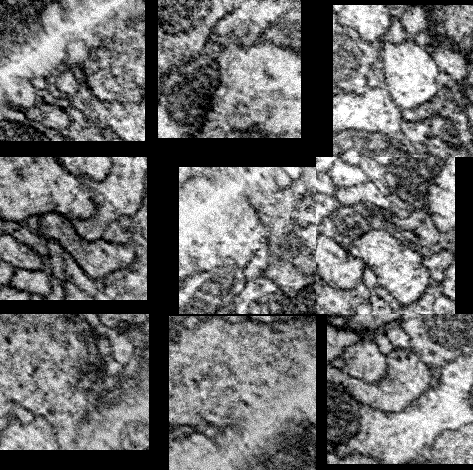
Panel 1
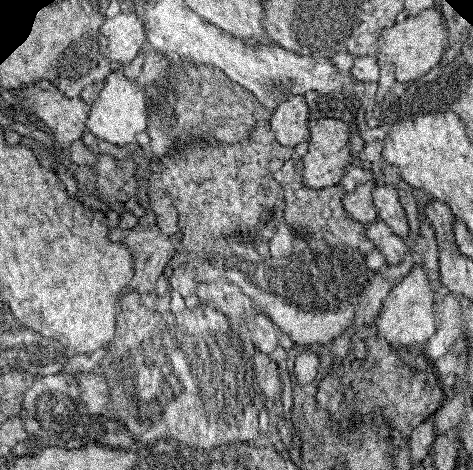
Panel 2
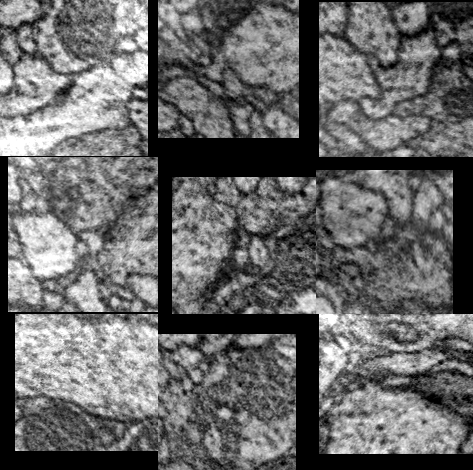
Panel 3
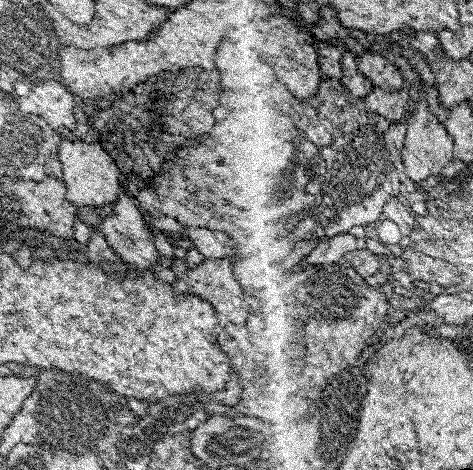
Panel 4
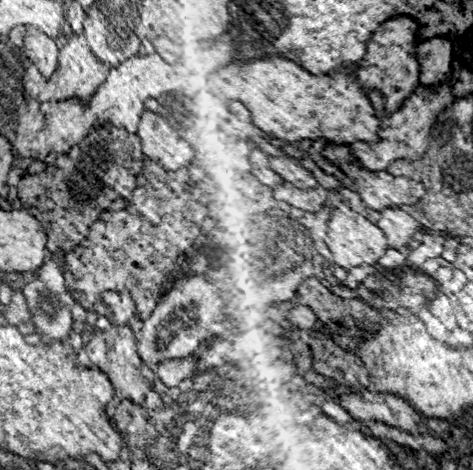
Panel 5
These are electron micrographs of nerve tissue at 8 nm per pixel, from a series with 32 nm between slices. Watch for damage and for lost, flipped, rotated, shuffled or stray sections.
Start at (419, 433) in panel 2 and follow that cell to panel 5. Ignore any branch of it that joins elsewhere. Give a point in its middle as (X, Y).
(441, 307)

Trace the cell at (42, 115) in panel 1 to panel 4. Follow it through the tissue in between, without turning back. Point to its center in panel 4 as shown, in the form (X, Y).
(366, 264)

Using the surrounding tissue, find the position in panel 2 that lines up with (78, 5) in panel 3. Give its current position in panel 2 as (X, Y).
(334, 0)

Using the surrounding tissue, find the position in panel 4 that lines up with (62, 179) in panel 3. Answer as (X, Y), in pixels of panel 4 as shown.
(118, 115)

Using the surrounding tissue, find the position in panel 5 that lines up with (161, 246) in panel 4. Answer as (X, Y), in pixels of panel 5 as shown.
(74, 310)

